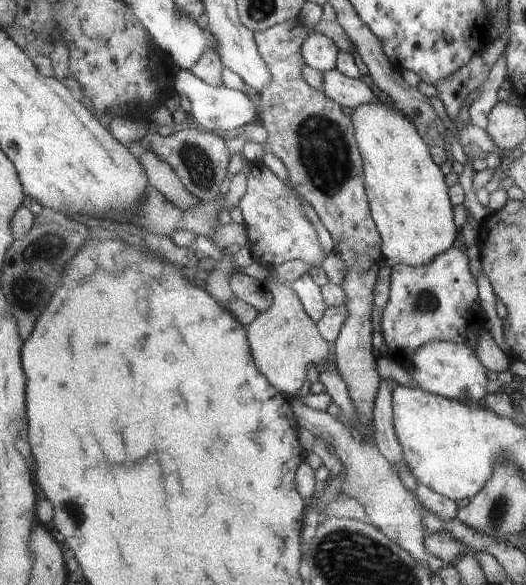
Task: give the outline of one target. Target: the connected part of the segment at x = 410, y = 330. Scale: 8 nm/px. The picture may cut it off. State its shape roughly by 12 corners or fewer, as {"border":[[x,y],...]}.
{"border":[[465,251],[393,266],[381,327],[402,367],[433,339],[475,349]]}

